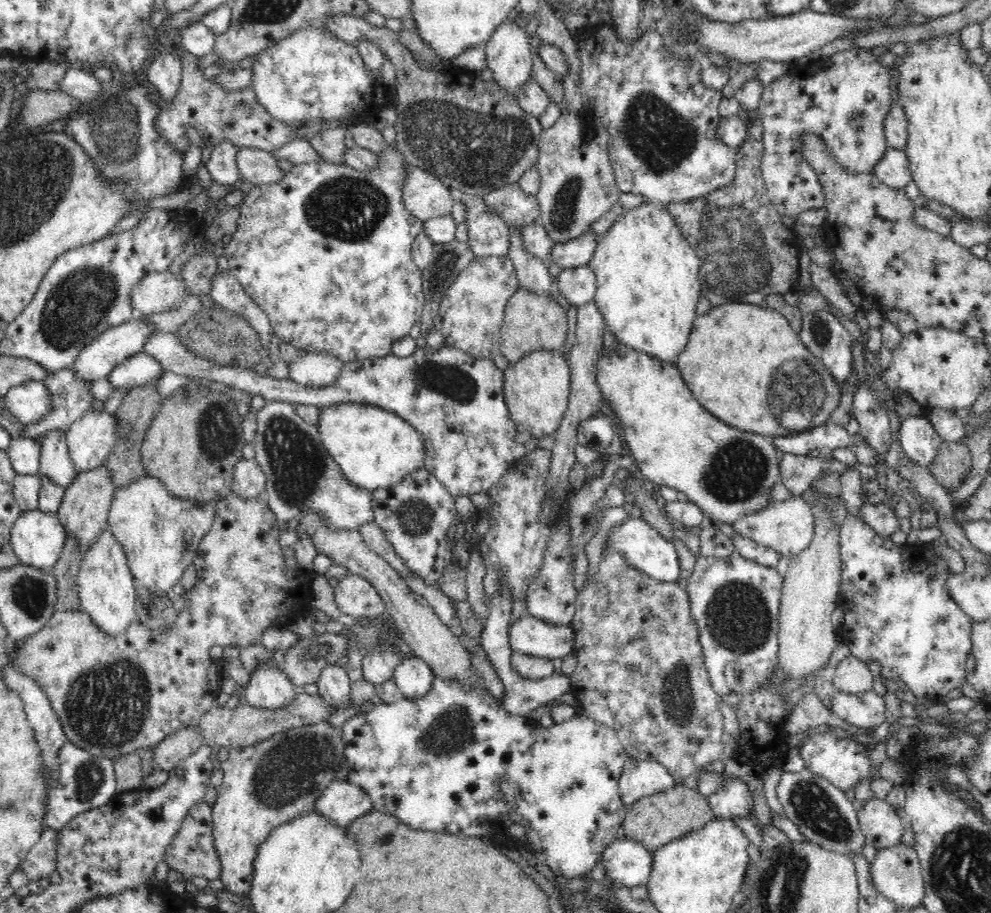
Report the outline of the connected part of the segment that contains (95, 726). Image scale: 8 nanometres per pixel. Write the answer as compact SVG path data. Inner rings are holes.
M233 491L220 499L218 508L216 508L216 515L214 515L214 524L212 528L206 532L205 538L202 538L198 544L198 554L194 558L193 566L196 568L197 579L196 583L190 590L184 593L185 607L177 616L177 620L168 629L167 632L158 634L156 631L150 633L149 629L144 627L137 620L133 623L123 634L112 636L102 633L87 612L74 609L57 609L52 618L47 624L36 632L34 636L26 638L23 641L17 641L13 656L15 661L11 664L15 666L20 672L27 674L33 678L40 688L43 688L45 695L50 701L51 707L57 714L58 720L62 723L66 738L68 742L74 744L78 748L89 752L93 757L102 758L118 758L132 752L139 752L142 748L157 745L162 742L168 735L178 732L180 728L190 728L199 724L200 719L205 715L205 712L212 707L212 690L208 684L208 666L210 666L211 655L209 650L214 646L237 646L238 648L246 648L250 644L261 644L262 636L267 630L277 627L276 620L280 616L304 616L310 609L310 601L313 599L313 593L310 591L310 586L313 581L313 576L308 576L304 571L293 569L286 566L284 559L284 549L280 545L279 540L279 526L277 516L268 507L267 500L262 496L252 498L252 500L242 500Z

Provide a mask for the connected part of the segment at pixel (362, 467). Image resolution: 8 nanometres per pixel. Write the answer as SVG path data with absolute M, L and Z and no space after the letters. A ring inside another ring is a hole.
M340 403L321 408L317 422L320 438L326 450L337 465L342 469L344 476L356 487L366 488L366 491L376 491L380 488L389 488L402 482L406 476L425 466L425 446L422 435L401 416L384 410L373 404Z

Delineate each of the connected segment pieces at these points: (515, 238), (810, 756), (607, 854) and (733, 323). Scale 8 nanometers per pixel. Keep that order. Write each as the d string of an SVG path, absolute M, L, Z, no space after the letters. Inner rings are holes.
M510 228L508 255L514 261L514 268L520 288L526 288L536 295L550 297L554 278L548 271L548 261L540 260L525 251L521 228Z
M833 729L809 736L807 741L799 745L799 750L808 771L818 777L824 777L842 791L854 788L858 782L871 776L872 761L868 757L866 747L855 740L846 739Z
M618 838L601 854L606 876L616 886L645 885L653 867L653 853L637 841Z
M727 303L697 315L676 367L702 408L734 428L762 436L790 436L823 425L842 396L841 386L822 360L806 348L788 319L764 305Z

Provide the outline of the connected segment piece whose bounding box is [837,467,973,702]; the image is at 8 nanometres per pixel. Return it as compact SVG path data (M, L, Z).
M840 467L840 476L841 476L842 499L844 500L847 512L849 513L847 518L842 522L841 531L840 531L840 541L839 541L840 561L842 561L842 578L840 581L839 597L838 597L837 602L838 602L838 604L841 605L841 609L844 612L844 616L842 619L842 625L839 628L839 635L841 637L842 644L848 646L852 656L859 658L862 662L865 662L866 664L868 664L868 662L870 662L870 660L877 660L881 666L881 676L883 676L884 678L892 679L894 681L898 681L899 683L901 683L901 686L902 686L903 692L904 692L903 694L905 695L907 700L926 697L928 702L940 701L942 698L944 698L944 696L946 696L946 694L948 694L948 692L950 692L950 690L952 690L952 688L960 688L961 685L966 681L965 680L965 676L967 674L966 673L966 657L968 656L968 654L971 653L971 650L972 650L972 623L973 623L973 620L958 606L958 603L951 597L950 591L948 590L948 587L947 587L947 579L950 578L950 575L951 575L950 568L948 568L948 566L946 565L946 562L944 560L942 560L939 556L936 555L936 552L934 552L933 546L930 543L924 543L924 544L919 544L919 545L914 545L914 546L908 546L907 544L898 546L898 544L895 544L891 540L891 538L884 539L884 538L880 537L878 535L878 533L874 532L874 529L869 528L868 525L866 525L866 523L864 523L864 521L862 521L862 504L863 504L863 502L862 502L862 498L861 498L861 493L862 493L862 480L863 479L862 479L862 477L860 477L860 472L855 467L854 468Z

